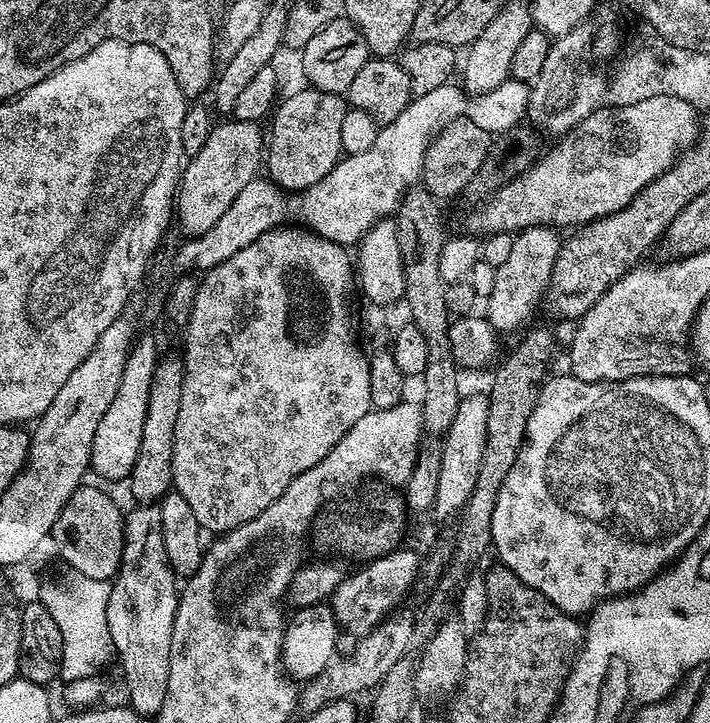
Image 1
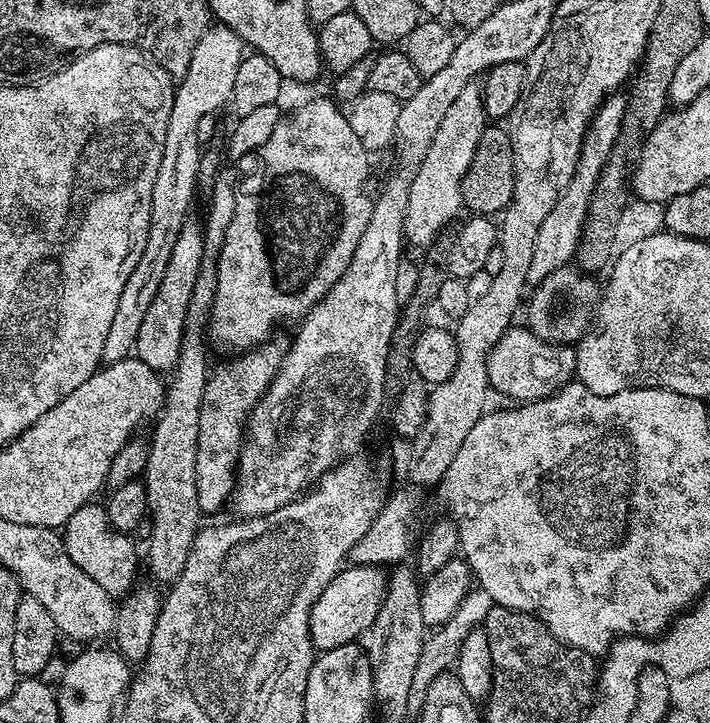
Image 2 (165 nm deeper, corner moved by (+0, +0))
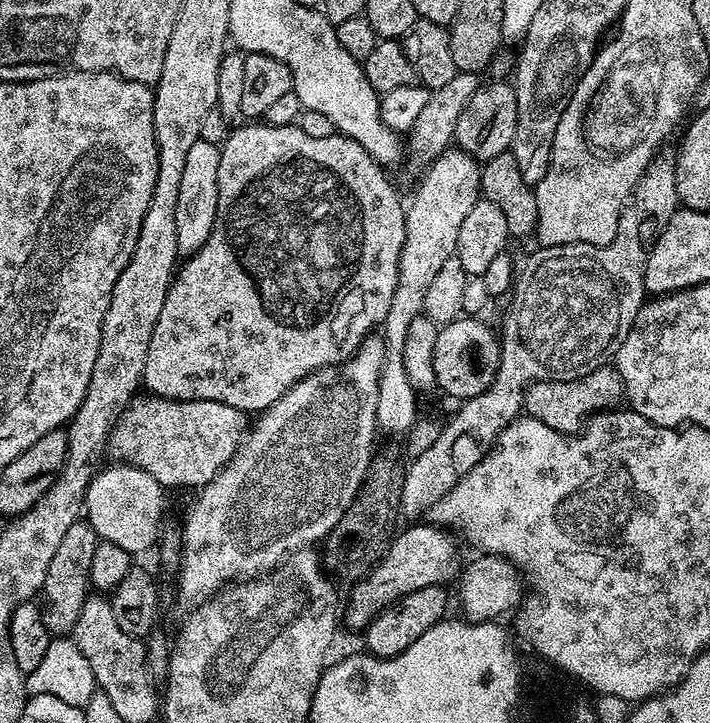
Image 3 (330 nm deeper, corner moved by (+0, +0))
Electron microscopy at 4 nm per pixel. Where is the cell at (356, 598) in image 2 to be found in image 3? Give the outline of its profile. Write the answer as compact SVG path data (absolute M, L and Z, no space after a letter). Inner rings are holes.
M416 522L400 534L391 541L387 552L372 565L367 575L351 585L352 597L348 600L348 609L342 612L343 619L344 616L348 619L350 627L367 629L373 618L389 604L426 586L447 585L448 579L457 575L456 544L452 541L454 536L451 531L431 522Z

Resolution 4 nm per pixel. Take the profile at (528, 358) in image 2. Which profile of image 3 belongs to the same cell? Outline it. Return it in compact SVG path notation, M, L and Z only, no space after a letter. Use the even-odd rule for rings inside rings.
M601 366L595 368L593 372L588 372L584 376L579 376L576 380L538 380L529 384L524 392L523 411L527 415L533 416L538 422L546 422L559 432L576 434L583 429L584 425L596 415L597 412L607 412L615 409L619 400L625 399L624 383L621 382L620 376L612 366Z

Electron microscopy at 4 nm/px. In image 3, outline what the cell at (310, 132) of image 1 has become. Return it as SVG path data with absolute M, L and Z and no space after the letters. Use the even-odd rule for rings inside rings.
M244 122L236 127L227 133L220 149L218 214L214 218L214 230L210 230L210 238L206 238L198 251L179 265L172 277L172 285L166 294L166 306L162 306L162 314L158 314L154 334L150 338L150 350L146 350L142 384L151 395L167 400L213 400L239 408L245 414L259 414L278 402L278 398L282 398L290 386L311 372L352 359L363 340L383 325L390 310L392 295L398 286L398 266L402 258L402 246L406 242L406 204L400 201L395 186L388 181L384 173L387 171L349 136L335 134L326 138L312 138L295 123L270 125L265 122Z

